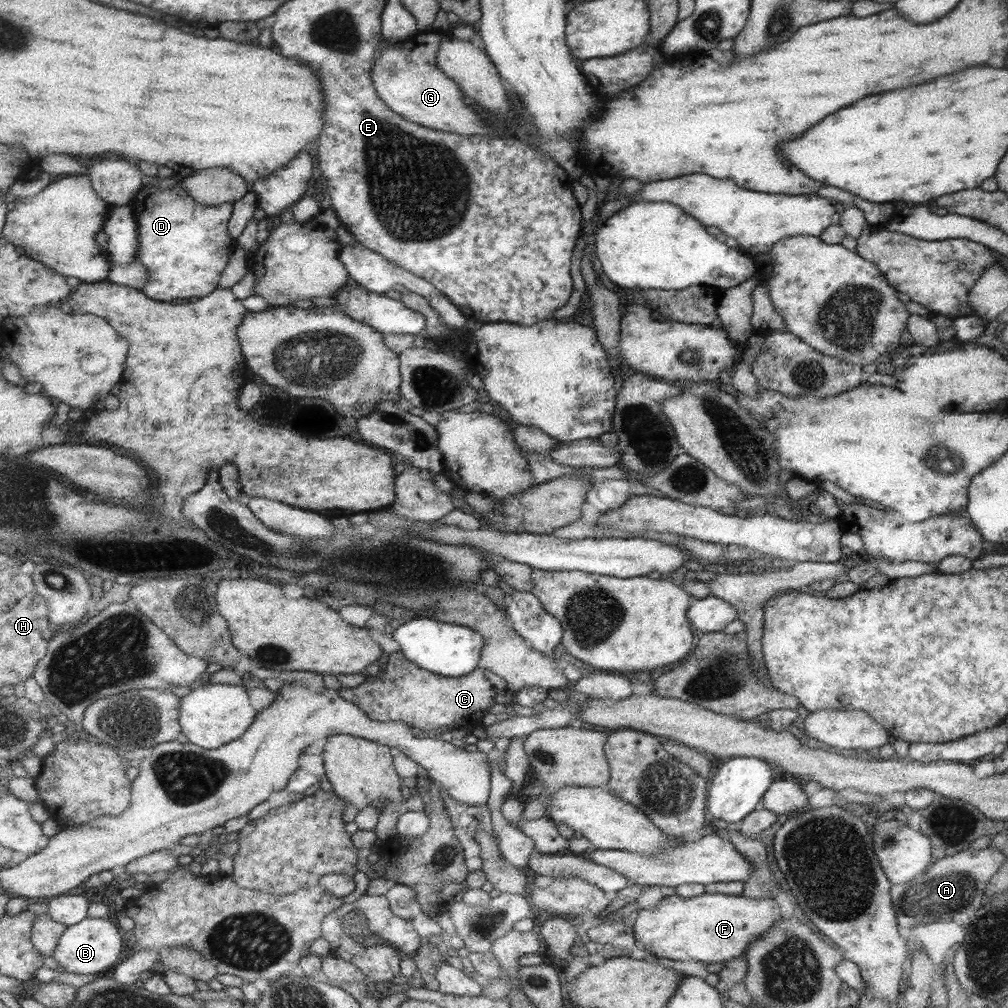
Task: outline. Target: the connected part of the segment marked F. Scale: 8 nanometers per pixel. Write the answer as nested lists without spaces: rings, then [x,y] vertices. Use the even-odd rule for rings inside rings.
[[[703,893],[693,898],[677,895],[663,897],[649,909],[639,909],[630,927],[633,940],[657,958],[693,960],[703,965],[725,963],[741,956],[748,944],[768,930],[779,915],[771,898]]]

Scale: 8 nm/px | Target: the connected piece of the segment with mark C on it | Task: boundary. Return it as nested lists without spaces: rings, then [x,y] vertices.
[[[401,650],[391,653],[389,661],[382,666],[371,681],[357,688],[341,688],[345,700],[355,701],[359,708],[368,713],[371,720],[381,722],[404,722],[424,732],[435,732],[445,726],[461,729],[481,722],[493,704],[505,698],[507,684],[496,672],[479,667],[467,676],[451,678],[439,676],[417,666]]]

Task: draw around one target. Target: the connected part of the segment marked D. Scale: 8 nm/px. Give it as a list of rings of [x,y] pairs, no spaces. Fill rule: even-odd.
[[[178,184],[169,189],[156,185],[144,185],[136,196],[133,207],[140,224],[140,252],[137,261],[149,268],[150,281],[143,292],[153,300],[173,303],[179,298],[209,296],[220,286],[223,273],[229,265],[237,242],[231,236],[229,223],[233,216],[234,203],[217,206],[199,204]]]

